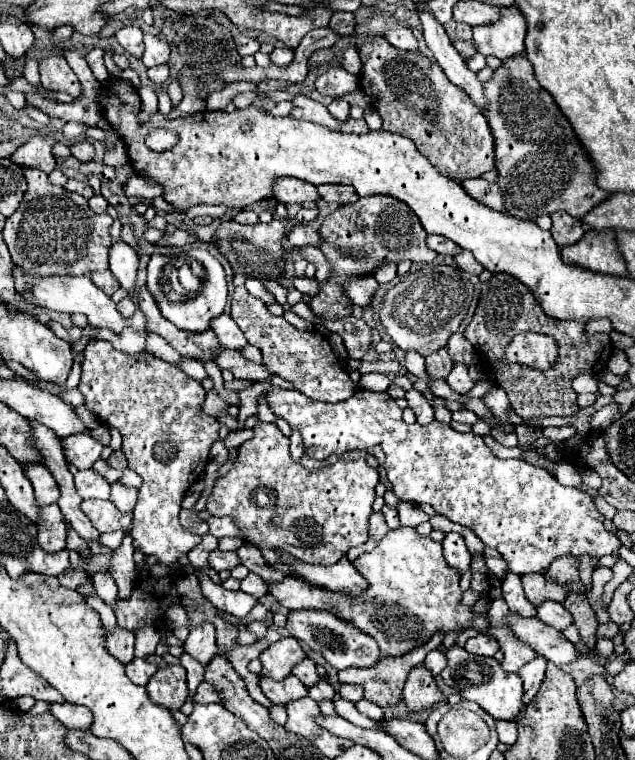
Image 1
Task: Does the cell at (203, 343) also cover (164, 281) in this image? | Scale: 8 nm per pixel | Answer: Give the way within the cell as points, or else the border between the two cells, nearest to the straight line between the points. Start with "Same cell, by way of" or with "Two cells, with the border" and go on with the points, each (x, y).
Two cells, with the border (147, 287), (147, 290), (153, 295), (161, 314), (179, 330), (200, 334), (205, 333), (205, 330), (211, 328)

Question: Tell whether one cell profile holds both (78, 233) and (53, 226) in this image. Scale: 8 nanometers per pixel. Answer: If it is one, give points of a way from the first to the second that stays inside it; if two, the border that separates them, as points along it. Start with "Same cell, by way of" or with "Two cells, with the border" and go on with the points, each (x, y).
Same cell, by way of (71, 221)

